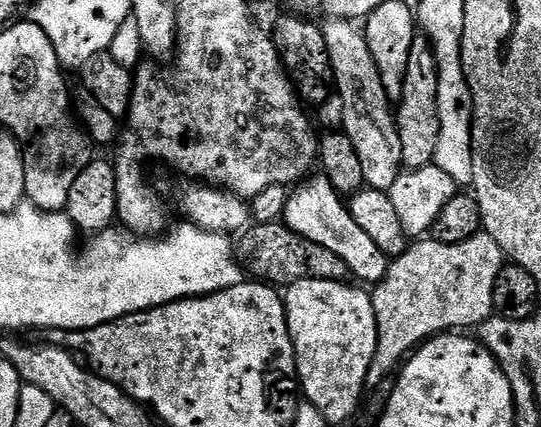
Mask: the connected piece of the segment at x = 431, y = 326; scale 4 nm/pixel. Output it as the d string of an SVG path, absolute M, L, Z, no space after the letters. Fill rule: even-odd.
M486 233L469 237L469 241L461 241L457 245L445 245L433 238L423 237L412 242L405 254L394 256L387 264L385 277L380 283L374 284L370 292L371 308L375 311L379 326L379 340L373 365L367 374L368 388L374 389L391 370L394 372L428 339L440 333L450 332L452 329L475 326L478 328L486 324L490 320L487 318L492 318L495 309L493 285L497 285L497 277L504 265L505 256L501 245L497 245L497 241L493 241L493 237Z

